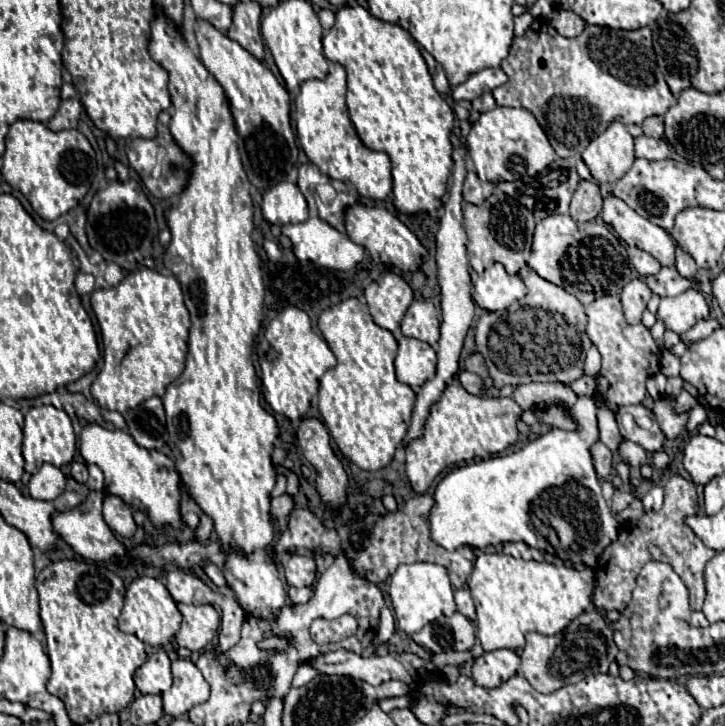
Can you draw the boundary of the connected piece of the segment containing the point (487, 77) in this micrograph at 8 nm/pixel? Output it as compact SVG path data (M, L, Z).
M486 68L482 72L472 74L464 84L458 84L452 90L452 98L458 100L474 100L482 96L484 92L492 92L494 88L502 86L508 80L508 76L500 68Z

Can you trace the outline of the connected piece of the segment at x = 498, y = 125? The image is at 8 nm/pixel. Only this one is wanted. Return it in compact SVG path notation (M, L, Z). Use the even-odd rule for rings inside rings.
M498 106L490 112L484 112L480 120L472 124L472 130L466 138L466 148L479 178L492 184L534 176L554 160L554 150L550 148L546 134L534 116L526 112L526 108Z

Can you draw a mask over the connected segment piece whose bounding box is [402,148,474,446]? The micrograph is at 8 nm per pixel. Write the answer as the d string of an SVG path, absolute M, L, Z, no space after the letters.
M454 150L454 172L452 172L452 188L450 198L446 202L444 218L440 220L438 234L436 234L436 262L438 262L438 284L442 290L442 324L440 324L440 342L438 342L438 368L436 376L422 386L422 392L416 398L412 422L408 426L408 434L402 442L406 446L410 440L422 434L422 420L426 420L426 412L438 402L442 388L446 388L446 378L452 378L458 372L460 350L466 338L466 332L474 318L474 302L470 296L470 274L468 274L468 258L466 258L466 232L462 230L462 182L466 176L466 150Z

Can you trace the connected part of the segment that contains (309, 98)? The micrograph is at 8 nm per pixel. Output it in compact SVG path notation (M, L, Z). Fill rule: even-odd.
M334 64L324 80L306 80L302 84L296 96L296 132L308 160L316 164L322 174L356 188L362 198L384 200L392 192L390 158L384 152L366 148L348 116L346 72L340 64Z

